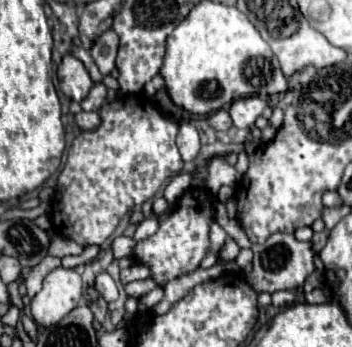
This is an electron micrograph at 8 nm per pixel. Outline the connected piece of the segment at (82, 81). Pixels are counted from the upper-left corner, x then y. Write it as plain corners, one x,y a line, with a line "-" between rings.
66,54
62,64
58,66
58,80
62,94
74,102
82,102
88,96
90,88
94,86
84,64
72,54

